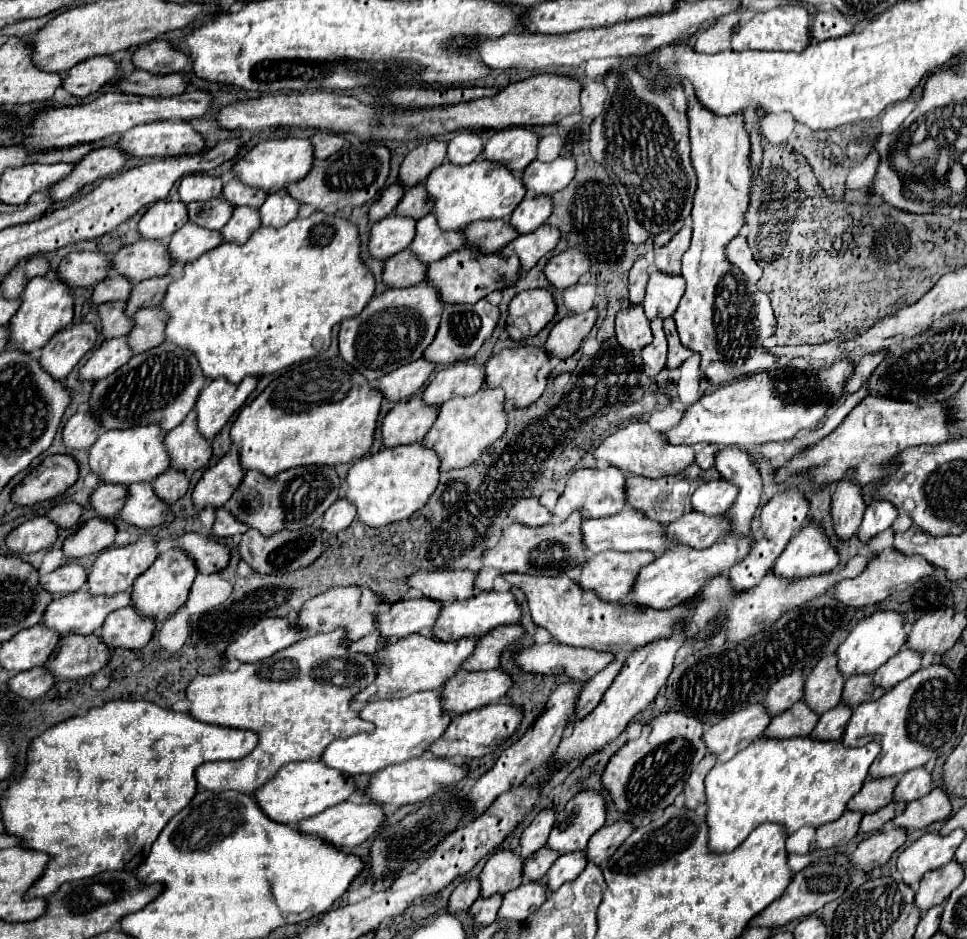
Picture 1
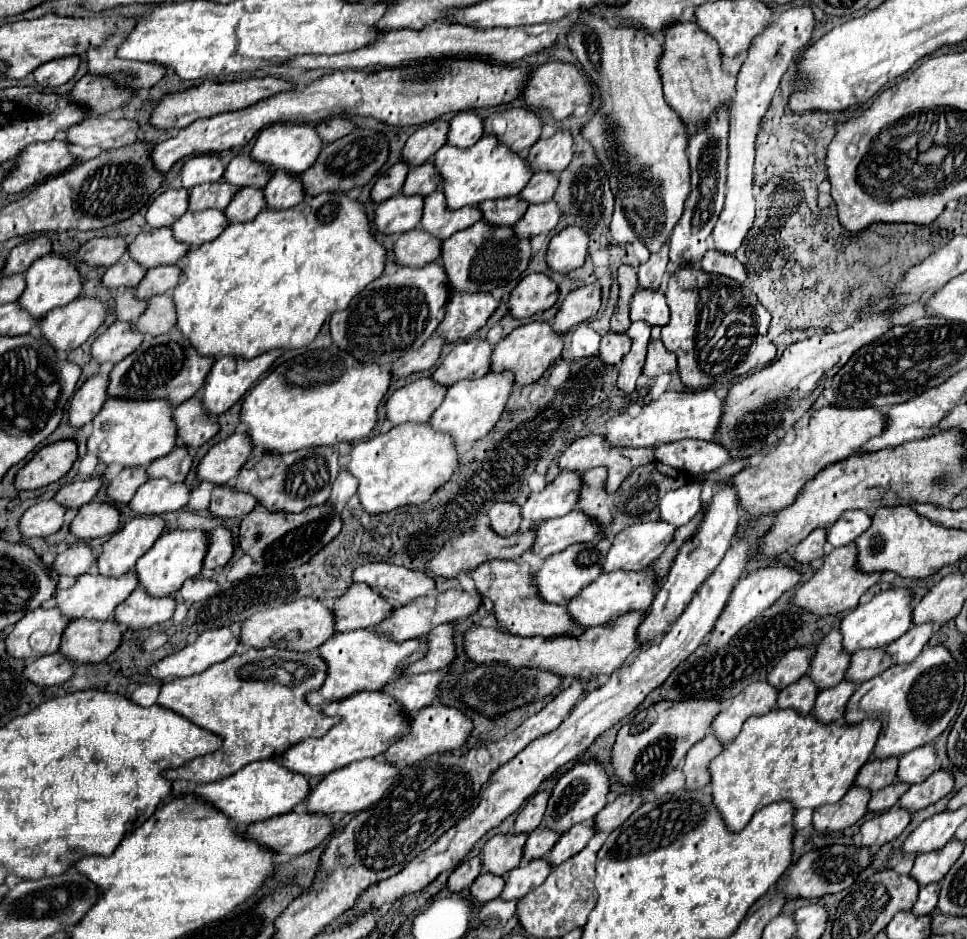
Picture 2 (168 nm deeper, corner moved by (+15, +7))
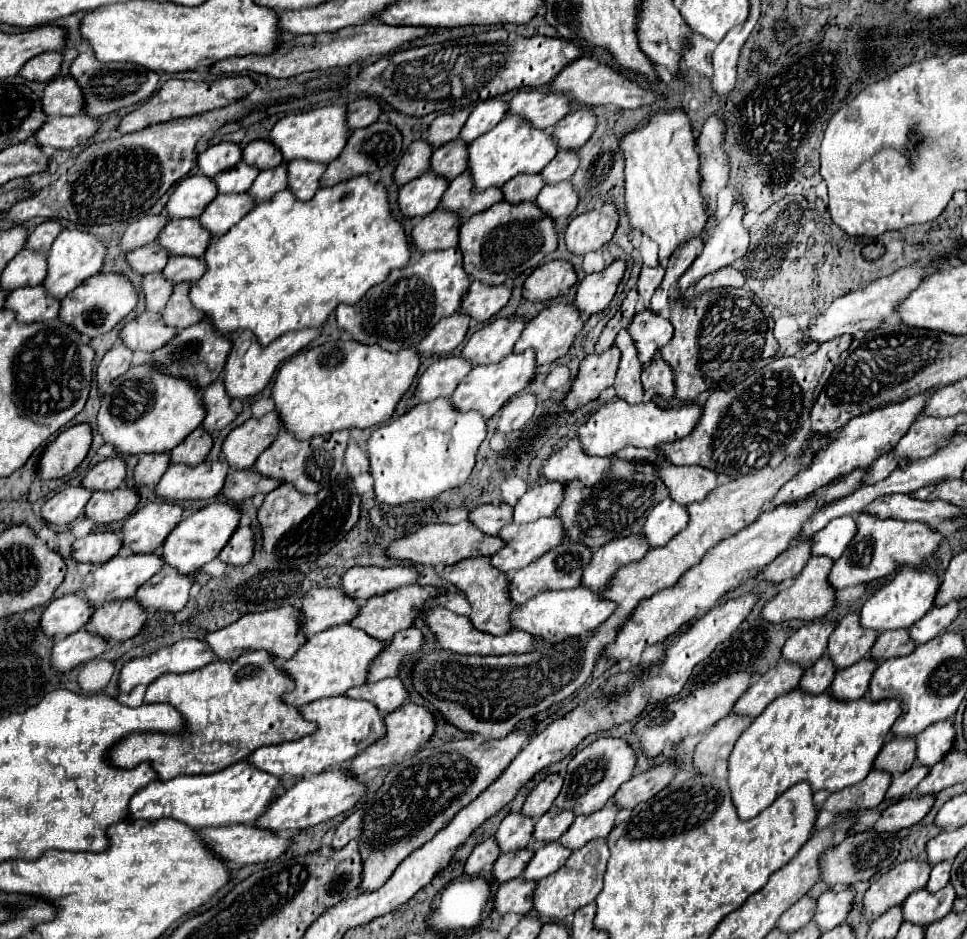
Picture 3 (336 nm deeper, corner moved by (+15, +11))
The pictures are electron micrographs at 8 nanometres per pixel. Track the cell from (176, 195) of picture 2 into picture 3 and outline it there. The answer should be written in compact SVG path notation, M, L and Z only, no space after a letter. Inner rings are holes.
M187 176L177 182L167 200L165 214L169 218L195 218L217 196L215 184L207 176Z

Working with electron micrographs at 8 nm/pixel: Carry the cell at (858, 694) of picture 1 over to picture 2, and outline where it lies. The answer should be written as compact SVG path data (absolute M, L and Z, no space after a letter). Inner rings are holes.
M869 648L861 652L851 654L851 666L847 670L847 680L861 684L871 680L873 676L881 674L893 664L891 656L887 654L885 648Z

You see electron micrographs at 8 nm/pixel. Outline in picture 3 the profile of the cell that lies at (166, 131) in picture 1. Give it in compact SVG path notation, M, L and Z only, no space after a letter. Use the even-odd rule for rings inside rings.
M71 116L71 118L47 118L47 122L37 130L35 140L41 146L55 148L75 148L93 138L101 128L101 122L91 116Z

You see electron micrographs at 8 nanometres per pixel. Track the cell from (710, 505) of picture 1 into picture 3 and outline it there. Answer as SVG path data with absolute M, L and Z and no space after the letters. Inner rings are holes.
M671 496L653 506L643 526L643 532L651 546L667 544L675 534L685 528L685 524L689 522L689 512L685 512L685 508L685 504L677 504Z

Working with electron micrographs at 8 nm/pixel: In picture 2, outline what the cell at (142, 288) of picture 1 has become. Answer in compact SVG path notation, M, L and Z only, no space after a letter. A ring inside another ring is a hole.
M157 266L147 270L145 280L137 286L137 296L141 298L151 298L157 294L165 294L173 290L179 284L181 278L181 268L179 266Z

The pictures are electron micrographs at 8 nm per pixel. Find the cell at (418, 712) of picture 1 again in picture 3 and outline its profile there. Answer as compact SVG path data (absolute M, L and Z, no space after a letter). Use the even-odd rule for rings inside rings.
M345 694L315 700L313 704L303 706L301 714L305 720L317 722L317 732L313 732L311 736L303 736L295 742L281 742L277 746L257 748L249 756L249 762L279 778L287 774L301 778L309 774L319 774L329 766L345 766L357 754L369 748L369 744L375 744L377 740L381 740L381 736L385 736L385 716L379 712L379 708L373 702L355 700Z

